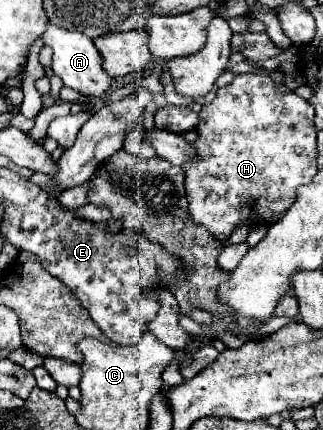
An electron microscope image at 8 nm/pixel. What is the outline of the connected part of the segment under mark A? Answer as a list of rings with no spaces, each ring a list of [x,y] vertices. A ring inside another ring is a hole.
[[[48,23],[46,31],[44,31],[44,41],[46,45],[52,47],[54,51],[54,57],[52,57],[52,71],[64,81],[66,87],[86,95],[86,97],[106,97],[112,89],[112,81],[114,77],[110,77],[106,71],[104,71],[104,61],[100,57],[100,51],[96,49],[94,41],[90,37],[86,37],[84,33],[78,33],[78,31],[66,31],[66,29],[60,29],[52,23]]]

